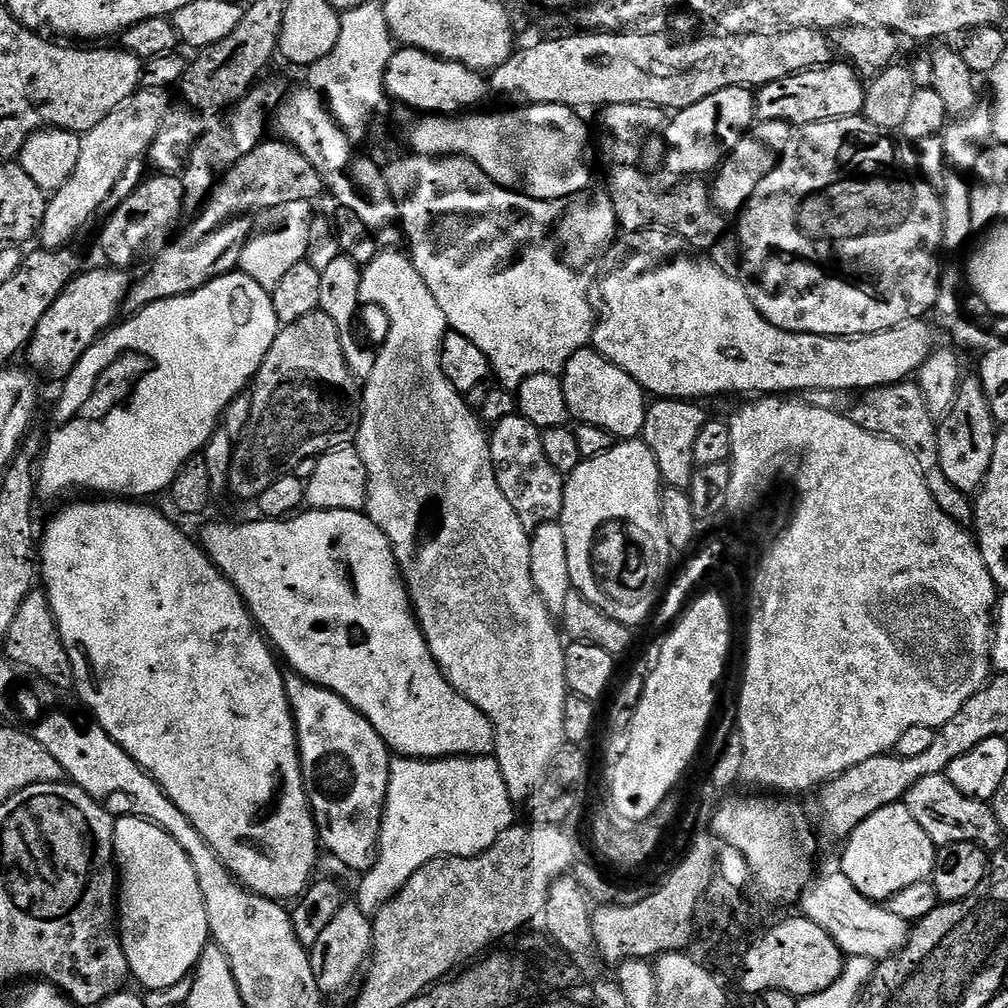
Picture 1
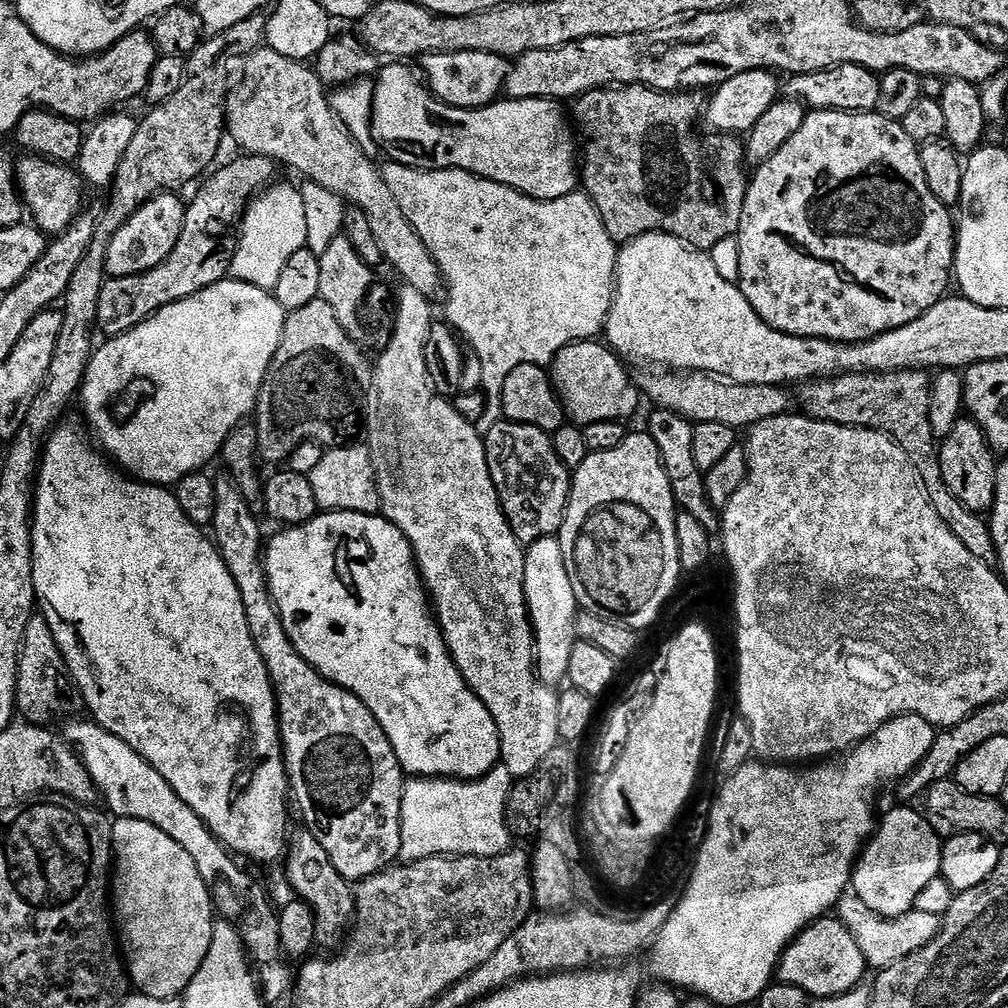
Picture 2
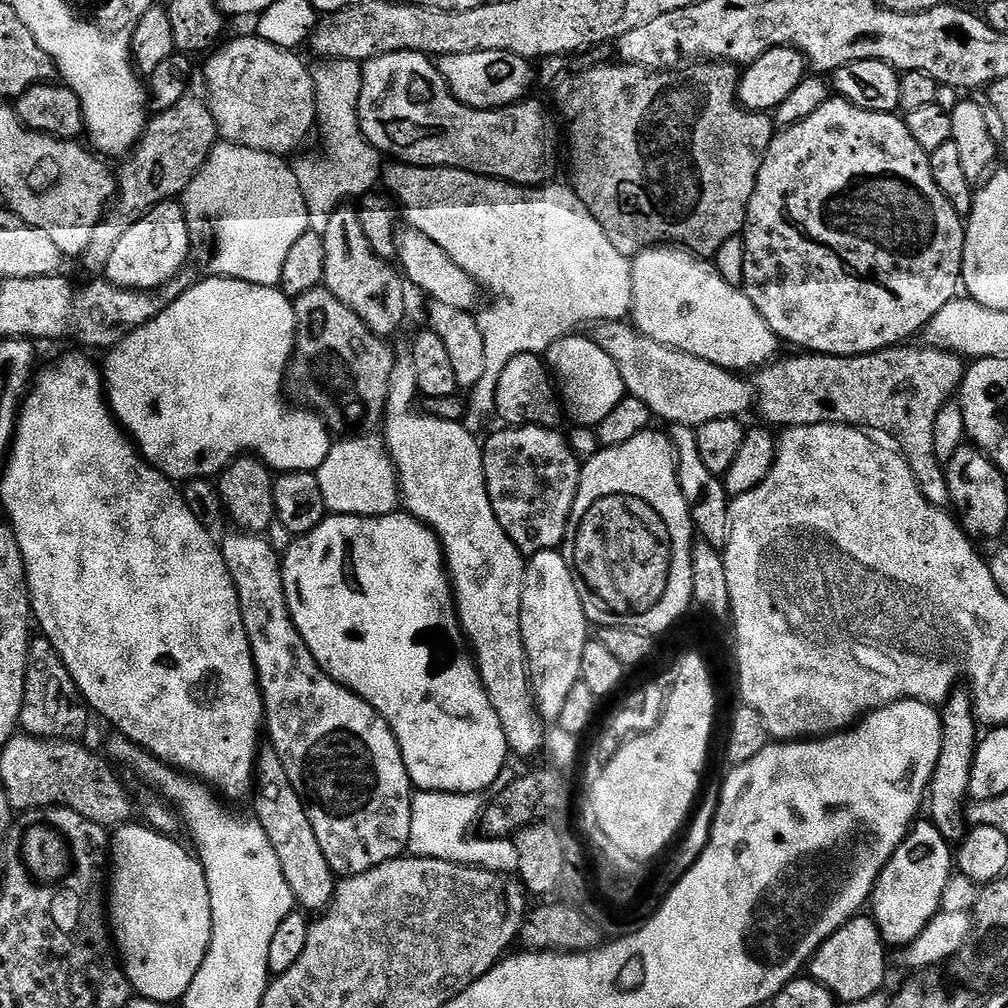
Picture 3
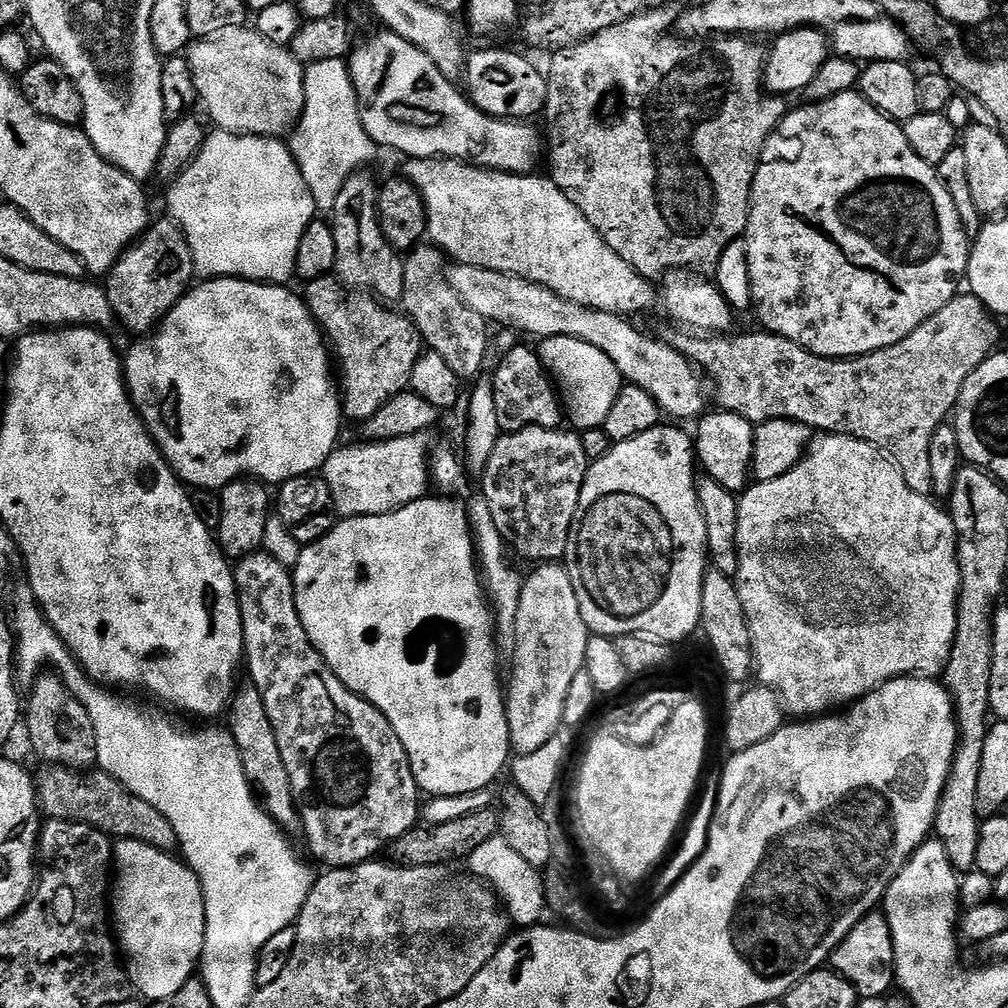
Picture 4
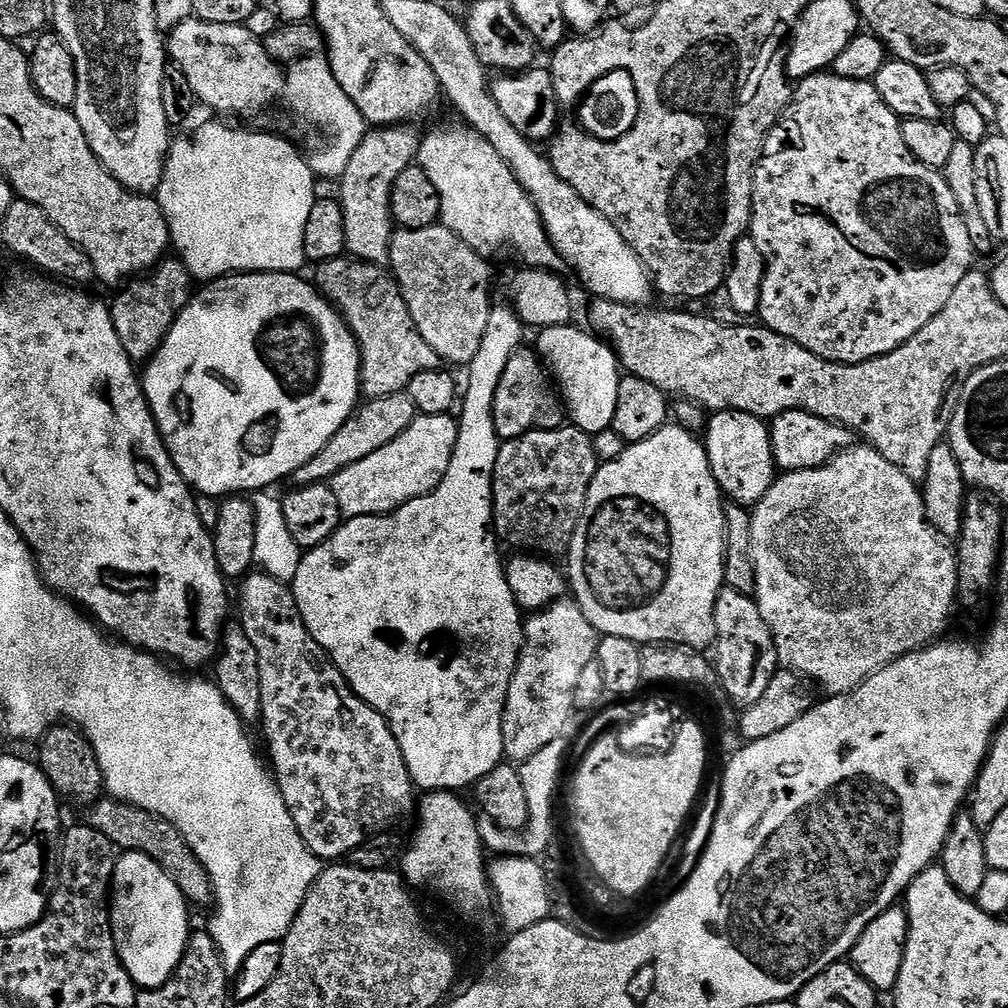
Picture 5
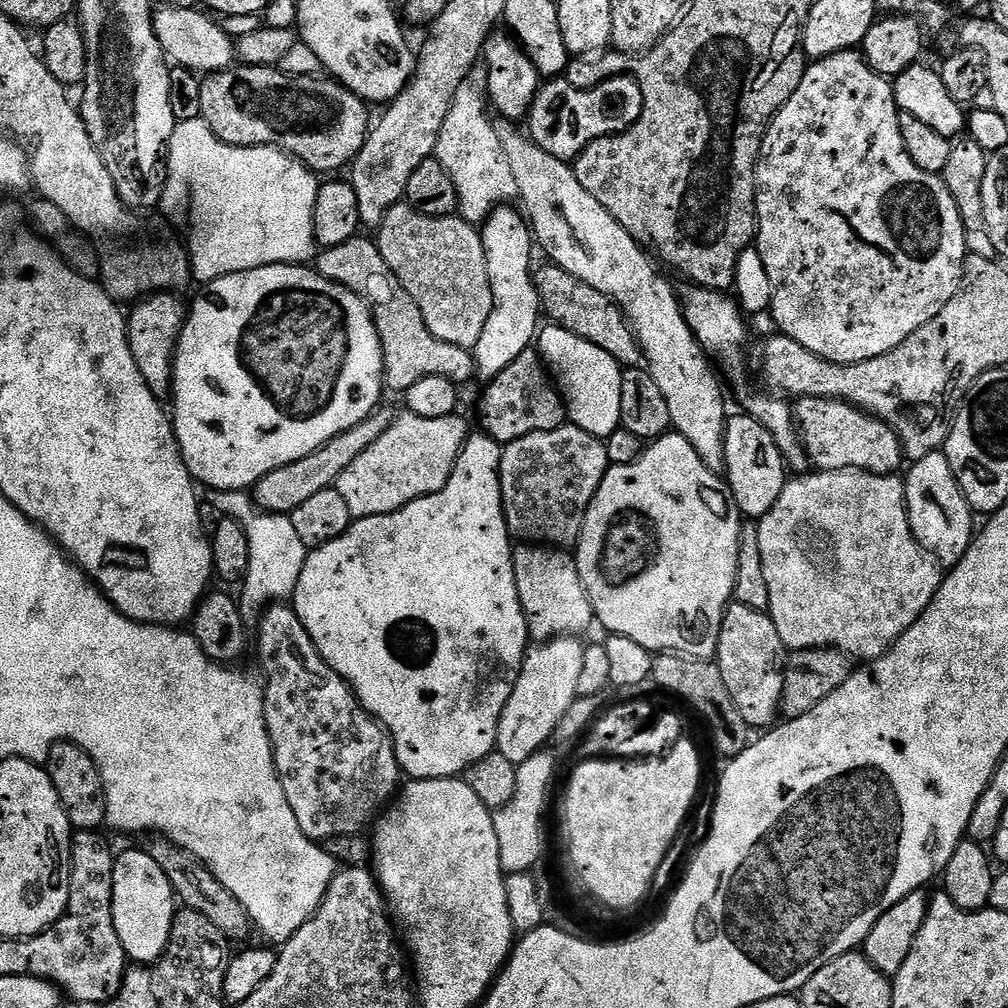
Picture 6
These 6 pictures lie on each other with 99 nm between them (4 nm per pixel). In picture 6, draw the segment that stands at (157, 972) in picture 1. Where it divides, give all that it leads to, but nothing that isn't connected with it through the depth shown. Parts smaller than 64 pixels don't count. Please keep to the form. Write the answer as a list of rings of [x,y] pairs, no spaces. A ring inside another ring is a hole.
[[[142,850],[136,852],[120,852],[114,862],[114,902],[112,913],[114,914],[114,930],[118,930],[118,938],[124,947],[125,957],[133,965],[151,966],[164,955],[166,946],[170,942],[172,923],[178,911],[176,891],[170,886],[170,878],[162,874],[162,866],[150,858]]]

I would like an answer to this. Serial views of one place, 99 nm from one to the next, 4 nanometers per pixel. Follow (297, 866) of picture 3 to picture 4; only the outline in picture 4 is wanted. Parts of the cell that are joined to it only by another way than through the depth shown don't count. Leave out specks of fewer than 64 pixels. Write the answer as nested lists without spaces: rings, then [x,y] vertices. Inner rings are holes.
[[[244,682],[237,687],[232,693],[232,703],[228,705],[227,720],[227,731],[232,733],[240,751],[246,782],[252,787],[252,794],[259,800],[260,807],[285,833],[299,833],[302,828],[300,812],[292,797],[289,775],[282,763],[282,753],[278,751],[278,738],[274,738],[274,726],[270,726],[270,718],[266,714],[258,686]]]

